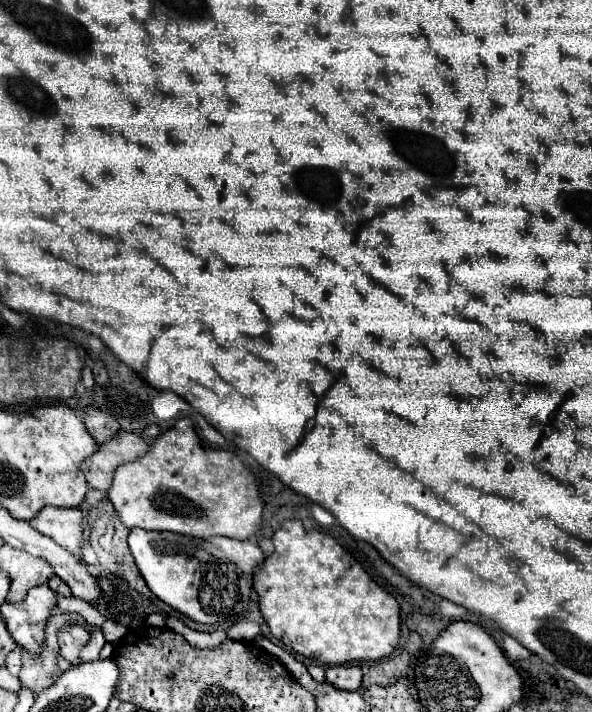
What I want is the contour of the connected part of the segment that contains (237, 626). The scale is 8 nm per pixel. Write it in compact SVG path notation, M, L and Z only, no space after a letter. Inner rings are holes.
M242 620L232 625L227 634L233 640L252 642L257 636L262 635L262 632L259 624Z

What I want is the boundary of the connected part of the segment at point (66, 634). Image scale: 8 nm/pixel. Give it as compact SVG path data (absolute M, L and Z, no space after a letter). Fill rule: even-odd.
M70 626L68 630L58 634L62 658L68 660L72 666L80 664L80 652L90 642L90 632L82 626Z

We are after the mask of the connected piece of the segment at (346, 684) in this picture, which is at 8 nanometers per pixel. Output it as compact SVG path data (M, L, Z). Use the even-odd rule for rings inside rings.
M328 666L326 680L340 690L360 690L362 672L358 666Z

